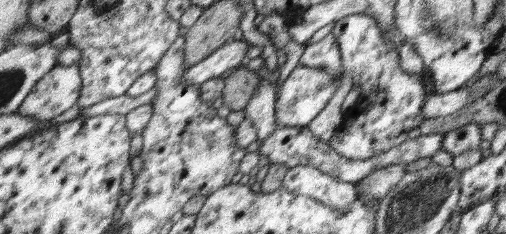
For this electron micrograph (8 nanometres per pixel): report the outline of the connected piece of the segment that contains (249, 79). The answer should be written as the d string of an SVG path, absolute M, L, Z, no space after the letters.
M241 65L224 76L225 86L221 94L222 104L226 104L232 111L241 110L254 96L260 76L257 71L251 71Z

